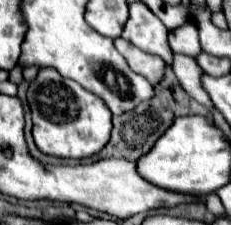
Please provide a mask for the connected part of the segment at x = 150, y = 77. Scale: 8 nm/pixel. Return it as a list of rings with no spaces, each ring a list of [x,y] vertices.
[[[115,39],[115,47],[125,57],[125,61],[129,63],[129,67],[135,73],[143,75],[151,85],[159,85],[163,81],[165,61],[161,57],[151,55],[151,53],[145,53],[145,51],[137,49],[135,45],[127,43],[125,39]]]

